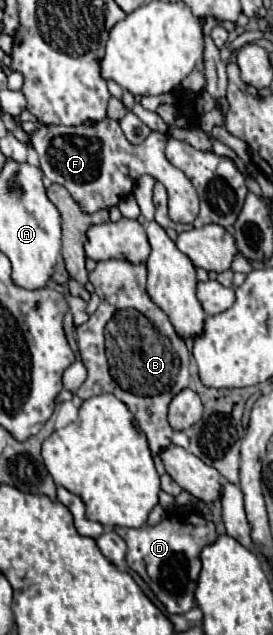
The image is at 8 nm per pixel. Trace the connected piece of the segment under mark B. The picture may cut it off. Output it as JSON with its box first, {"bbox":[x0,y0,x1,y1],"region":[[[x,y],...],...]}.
{"bbox":[77,259,191,457],"region":[[[119,259],[99,261],[97,267],[89,273],[89,281],[95,287],[101,303],[97,311],[89,315],[89,321],[77,327],[77,345],[81,361],[87,369],[87,379],[79,387],[77,395],[81,399],[89,399],[101,393],[117,395],[135,415],[141,431],[147,437],[151,455],[157,457],[161,447],[171,445],[173,429],[167,423],[167,407],[171,399],[189,385],[191,355],[185,347],[185,341],[171,325],[169,317],[149,299],[145,291],[145,277],[147,267],[143,263],[131,265]]]}

